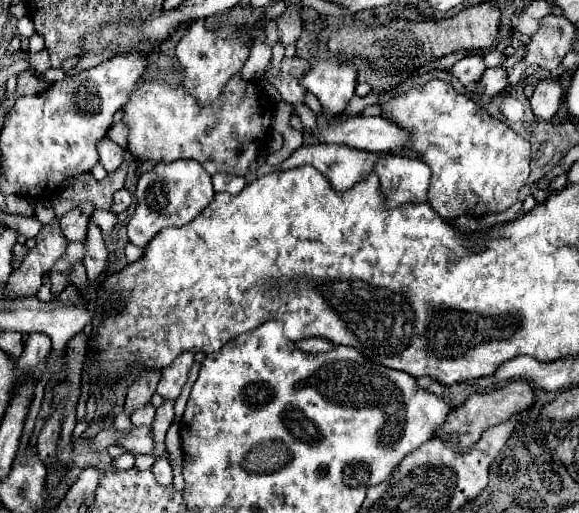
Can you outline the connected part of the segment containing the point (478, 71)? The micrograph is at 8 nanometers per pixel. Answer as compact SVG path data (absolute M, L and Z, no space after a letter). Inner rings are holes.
M474 54L474 56L466 56L462 60L458 60L454 66L452 66L452 76L462 82L462 86L468 86L472 82L478 82L482 78L486 70L486 64L484 64L484 58L480 54Z

